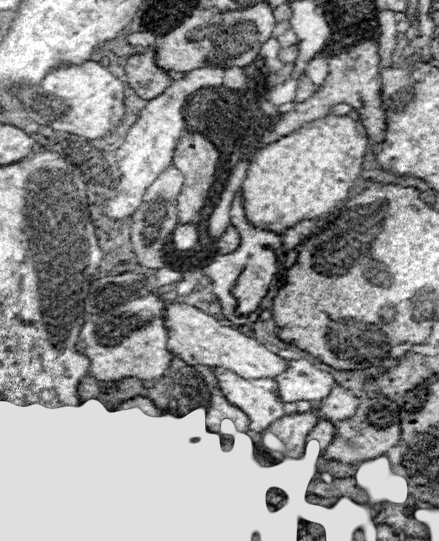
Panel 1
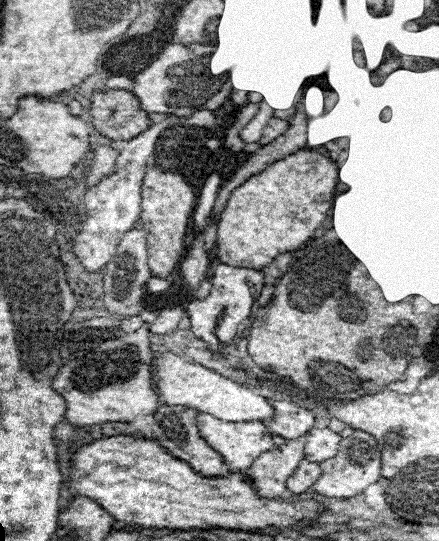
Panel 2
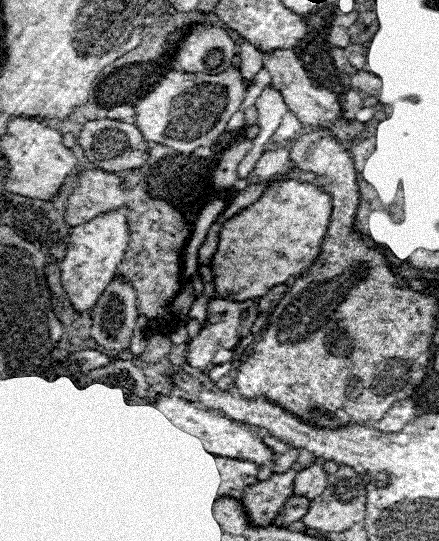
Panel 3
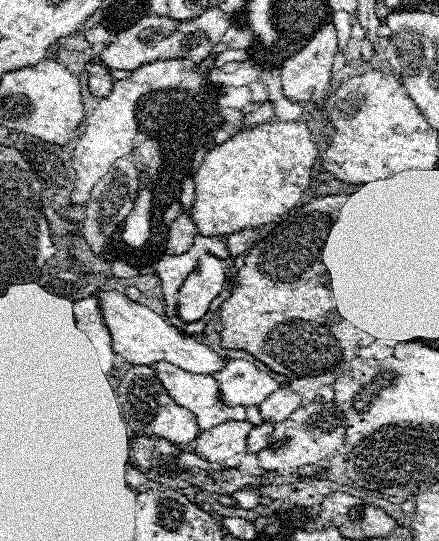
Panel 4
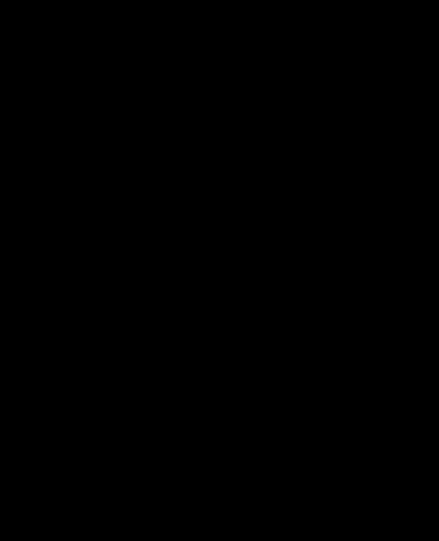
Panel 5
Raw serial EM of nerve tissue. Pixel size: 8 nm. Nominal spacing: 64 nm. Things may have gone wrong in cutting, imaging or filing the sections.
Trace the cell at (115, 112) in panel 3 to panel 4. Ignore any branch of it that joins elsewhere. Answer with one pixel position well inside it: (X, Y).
(95, 35)

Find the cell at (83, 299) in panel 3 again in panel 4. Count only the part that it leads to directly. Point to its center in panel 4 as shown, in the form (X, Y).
(110, 134)

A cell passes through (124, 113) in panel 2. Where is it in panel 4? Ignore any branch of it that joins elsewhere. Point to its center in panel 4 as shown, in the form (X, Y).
(100, 82)

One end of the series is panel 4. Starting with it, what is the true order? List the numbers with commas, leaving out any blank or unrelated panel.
4, 1, 2, 3

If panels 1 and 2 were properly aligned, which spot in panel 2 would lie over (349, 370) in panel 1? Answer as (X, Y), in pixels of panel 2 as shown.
(326, 408)

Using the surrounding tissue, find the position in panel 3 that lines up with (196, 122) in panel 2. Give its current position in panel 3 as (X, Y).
(190, 155)

